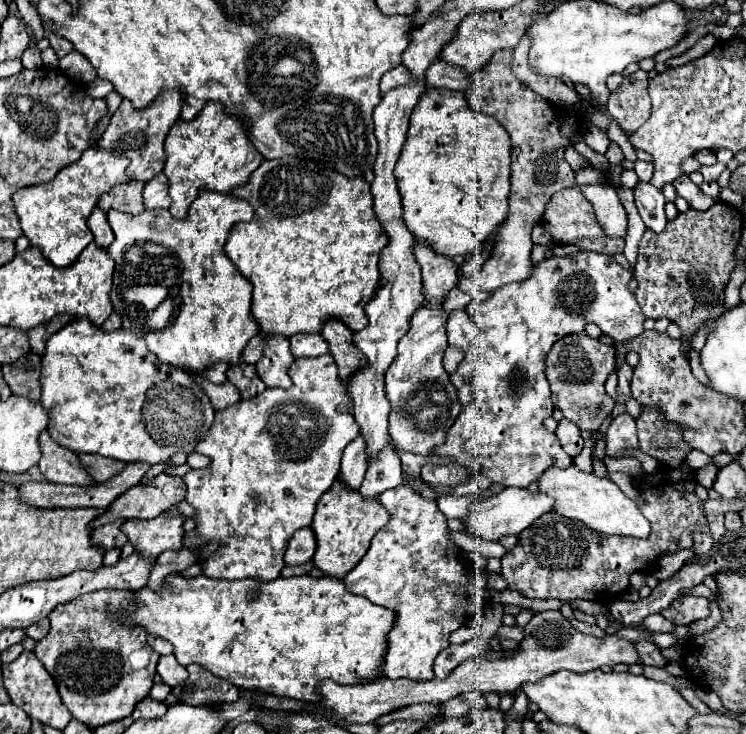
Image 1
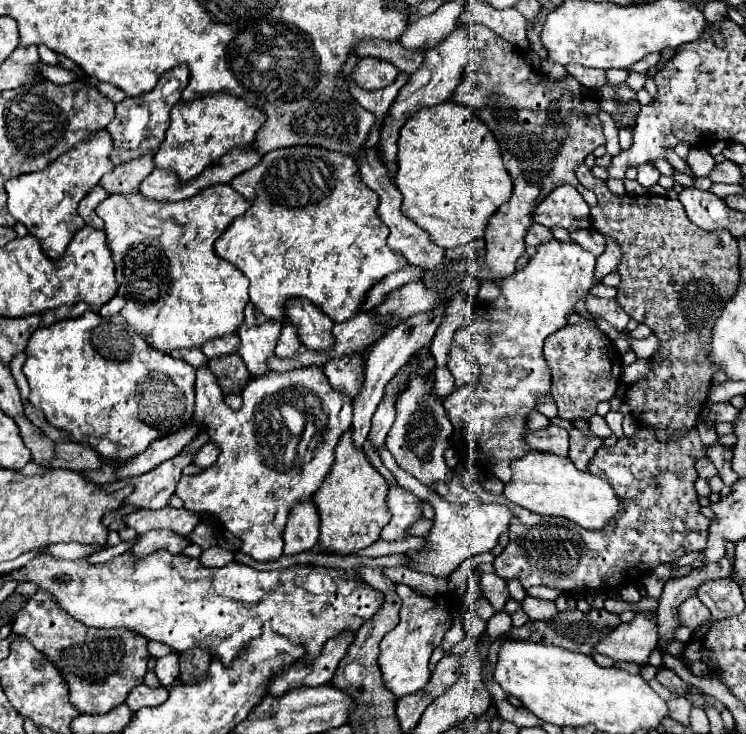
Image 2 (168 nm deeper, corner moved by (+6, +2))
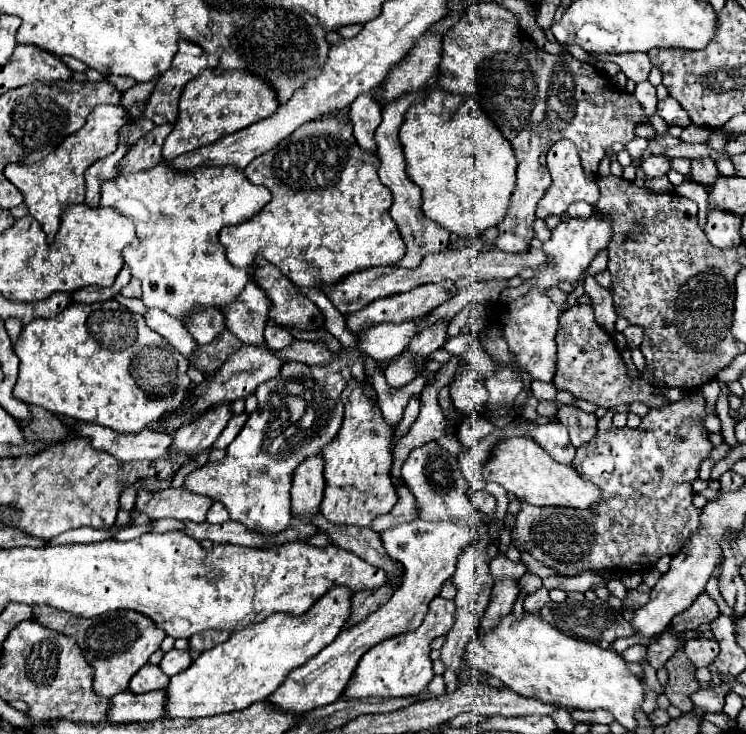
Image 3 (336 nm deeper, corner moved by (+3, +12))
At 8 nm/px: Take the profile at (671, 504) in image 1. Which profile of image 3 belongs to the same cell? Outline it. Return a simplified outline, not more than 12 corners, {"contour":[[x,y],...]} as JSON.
{"contour":[[693,392],[575,470],[593,508],[521,504],[511,544],[563,576],[645,572],[695,528],[713,444]]}

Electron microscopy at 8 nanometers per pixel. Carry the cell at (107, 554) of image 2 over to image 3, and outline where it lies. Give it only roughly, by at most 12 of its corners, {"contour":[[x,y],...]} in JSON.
{"contour":[[172,518],[156,520],[151,532],[181,531],[184,524]]}

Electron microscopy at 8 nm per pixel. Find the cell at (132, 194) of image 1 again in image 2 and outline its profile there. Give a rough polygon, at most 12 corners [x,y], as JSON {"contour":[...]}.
{"contour":[[154,154],[116,166],[100,186],[110,194],[138,192],[154,170]]}

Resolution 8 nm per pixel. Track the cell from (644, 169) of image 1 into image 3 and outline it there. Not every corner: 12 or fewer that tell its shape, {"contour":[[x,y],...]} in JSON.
{"contour":[[649,156],[641,168],[647,178],[667,174],[671,164],[665,156]]}

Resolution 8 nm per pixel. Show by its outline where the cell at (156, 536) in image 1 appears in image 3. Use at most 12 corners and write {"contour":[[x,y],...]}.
{"contour":[[185,488],[139,492],[135,508],[151,520],[203,522],[211,498]]}

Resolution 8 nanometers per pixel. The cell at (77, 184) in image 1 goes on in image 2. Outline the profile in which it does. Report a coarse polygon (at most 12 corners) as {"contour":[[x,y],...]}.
{"contour":[[92,134],[52,166],[6,182],[8,212],[64,254],[78,202],[114,168]]}

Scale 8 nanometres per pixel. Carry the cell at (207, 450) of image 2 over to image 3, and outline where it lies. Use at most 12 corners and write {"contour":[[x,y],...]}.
{"contour":[[245,412],[227,422],[219,440],[213,444],[217,450],[225,450],[239,434],[247,414]]}

